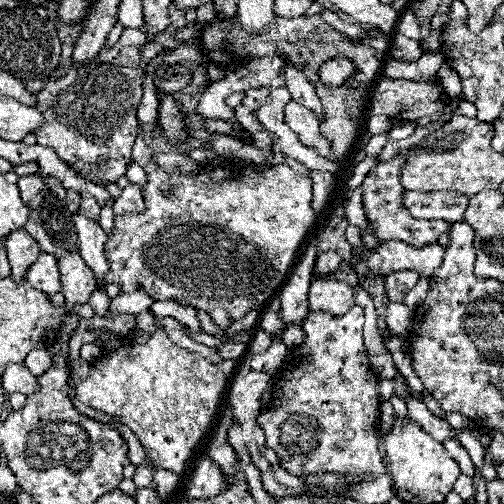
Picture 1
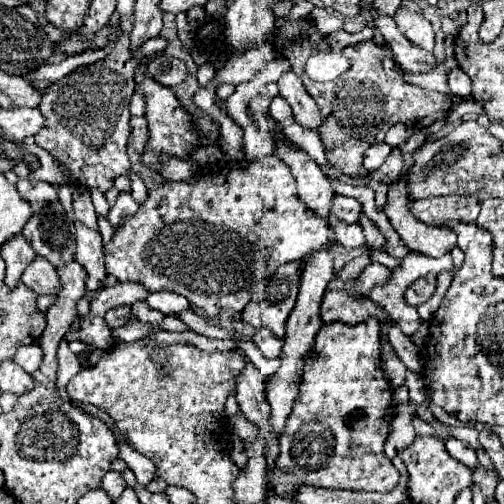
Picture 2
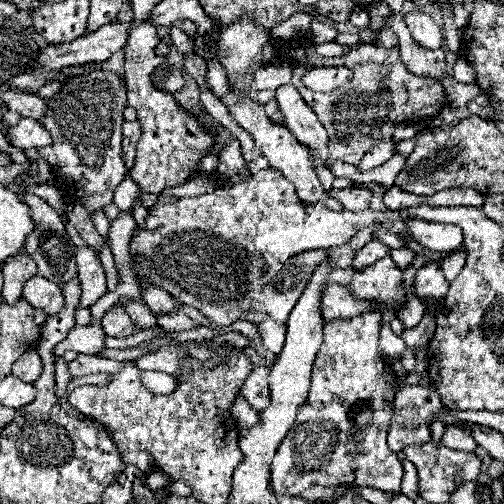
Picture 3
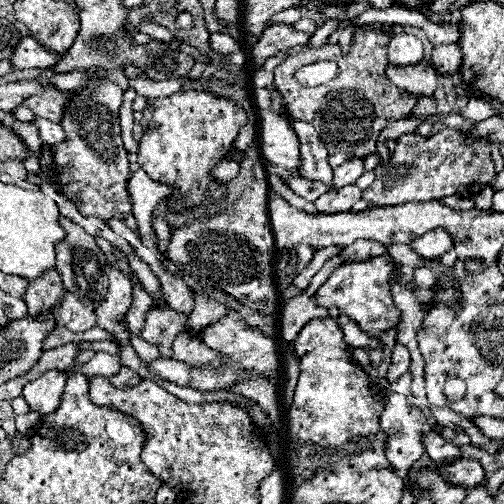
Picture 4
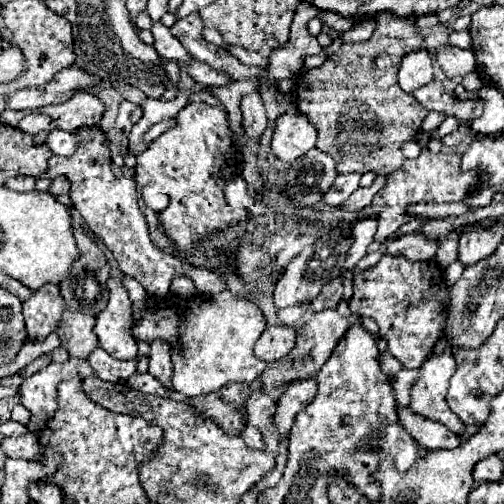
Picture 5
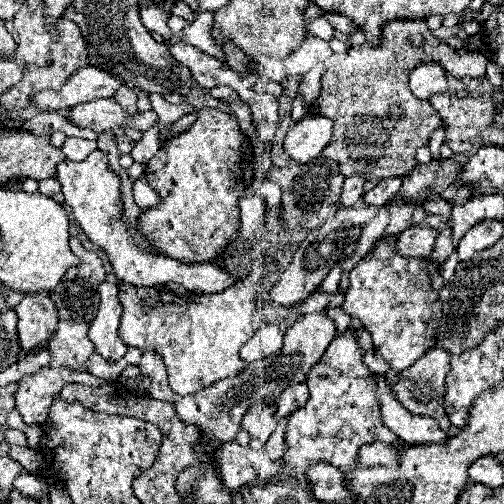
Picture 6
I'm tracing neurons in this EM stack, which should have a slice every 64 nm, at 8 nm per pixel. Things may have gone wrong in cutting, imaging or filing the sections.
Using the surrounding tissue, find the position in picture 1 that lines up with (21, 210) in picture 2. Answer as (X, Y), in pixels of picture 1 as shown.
(26, 212)

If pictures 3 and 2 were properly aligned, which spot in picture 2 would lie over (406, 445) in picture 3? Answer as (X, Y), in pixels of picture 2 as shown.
(402, 453)

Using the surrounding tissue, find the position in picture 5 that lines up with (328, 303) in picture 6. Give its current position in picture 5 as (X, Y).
(337, 304)

